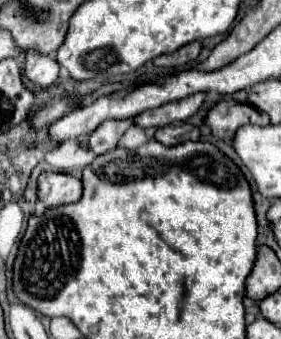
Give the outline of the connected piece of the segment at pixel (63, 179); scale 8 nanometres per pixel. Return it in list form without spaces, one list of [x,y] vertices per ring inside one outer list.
[[[42,172],[38,178],[38,196],[46,208],[72,204],[82,196],[82,182],[70,174]]]

